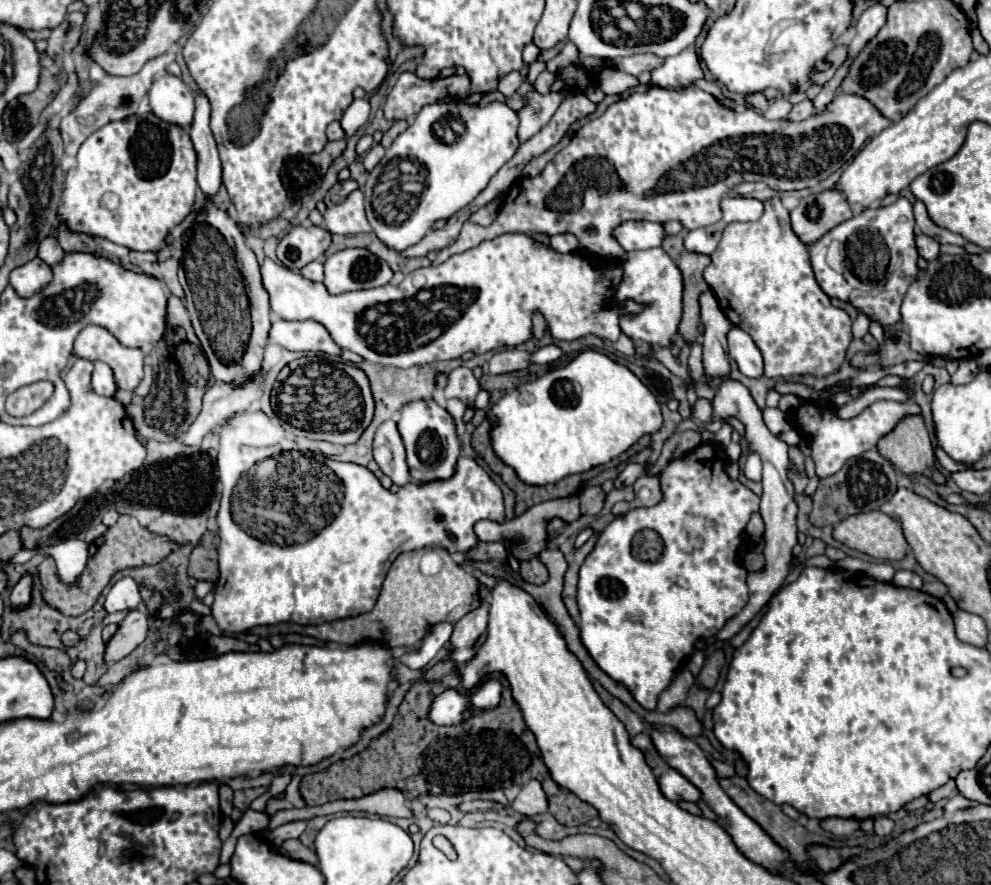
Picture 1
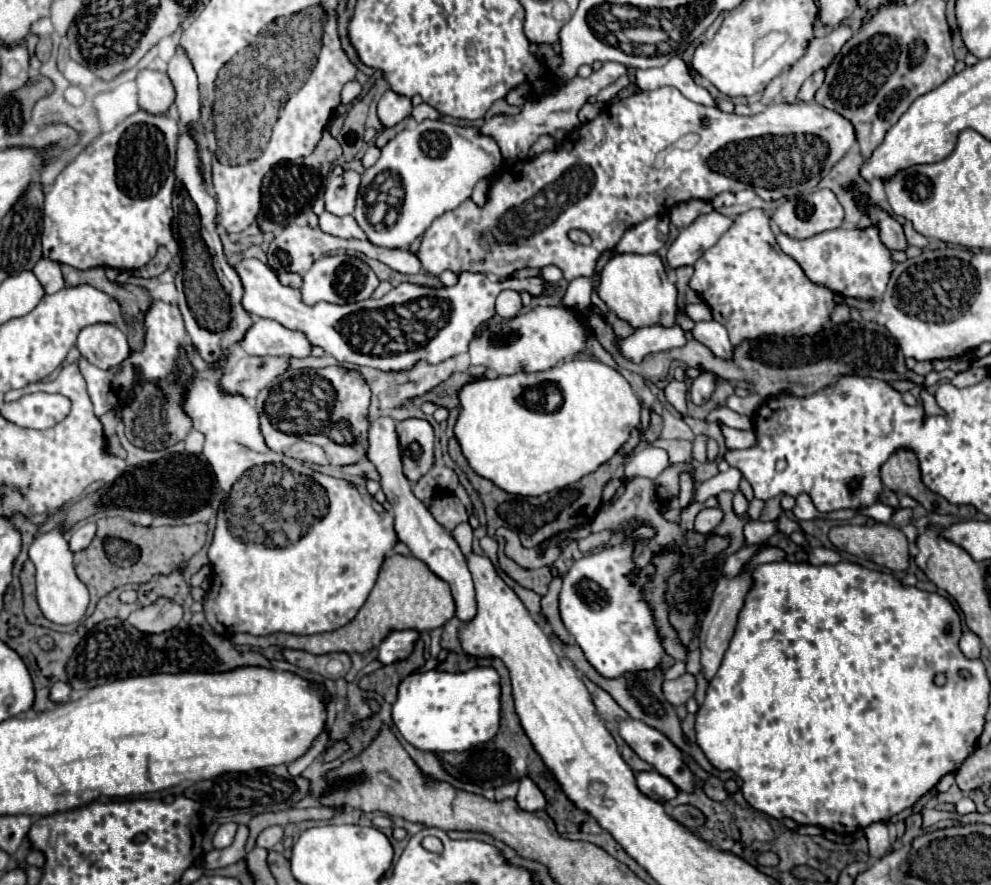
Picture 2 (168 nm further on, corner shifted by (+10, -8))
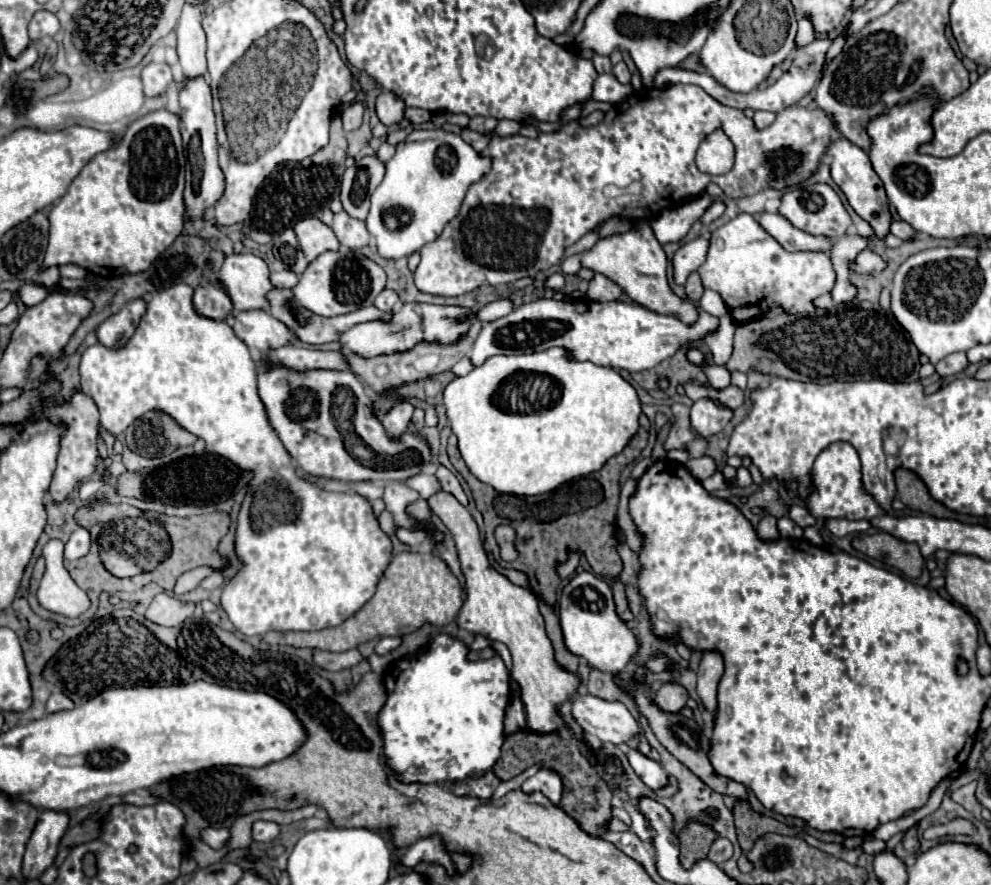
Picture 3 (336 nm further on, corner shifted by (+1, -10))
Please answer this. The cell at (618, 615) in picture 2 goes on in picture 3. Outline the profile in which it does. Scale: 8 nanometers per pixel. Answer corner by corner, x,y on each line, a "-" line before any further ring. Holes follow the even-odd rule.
589,571
577,573
565,587
559,599
559,619
565,645
571,653
589,661
591,667
607,673
619,673
639,651
639,637
615,611
611,585

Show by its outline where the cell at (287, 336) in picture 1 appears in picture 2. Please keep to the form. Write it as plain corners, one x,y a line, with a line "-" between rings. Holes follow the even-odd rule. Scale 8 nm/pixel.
256,319
238,345
250,355
288,355
308,357
310,341
298,331
290,331
270,319

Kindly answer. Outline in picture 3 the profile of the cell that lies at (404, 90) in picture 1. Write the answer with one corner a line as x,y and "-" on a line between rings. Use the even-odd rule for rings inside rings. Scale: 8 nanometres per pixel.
383,91
375,101
377,117
383,125
399,125
405,119
405,103
389,91

